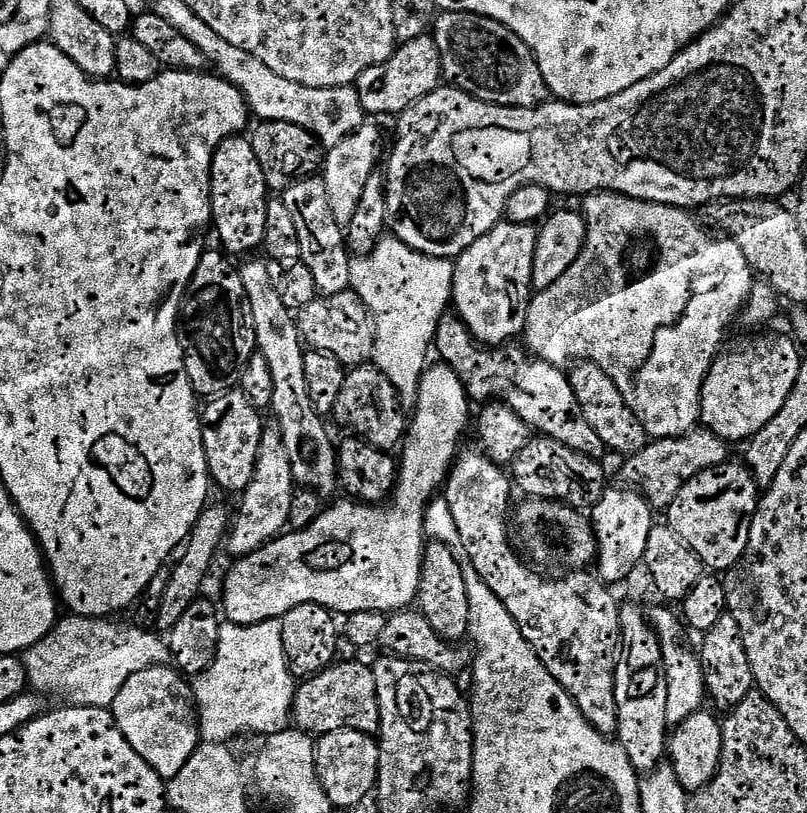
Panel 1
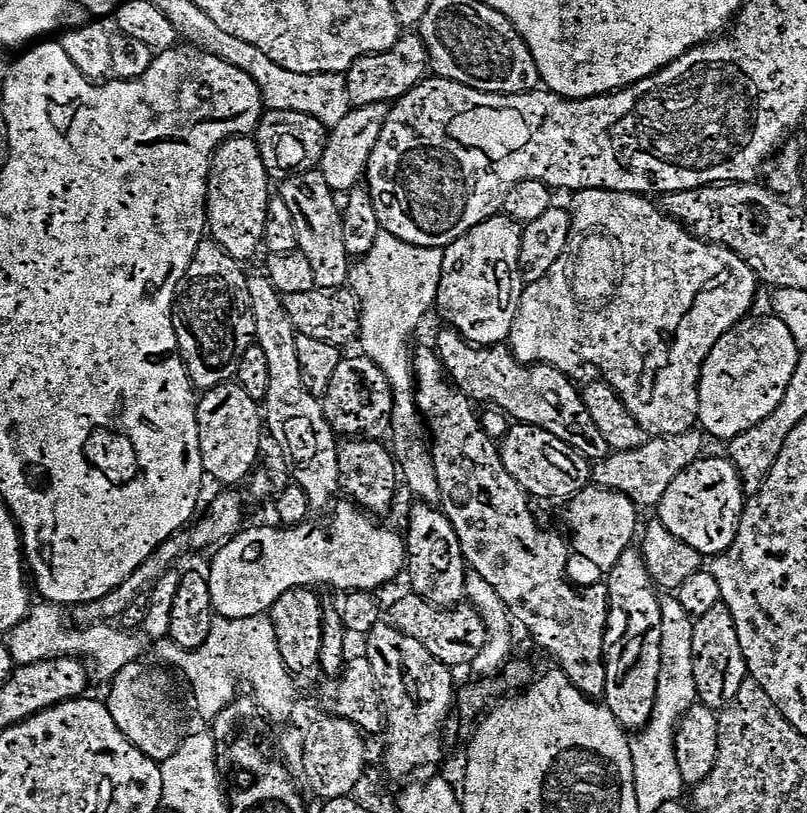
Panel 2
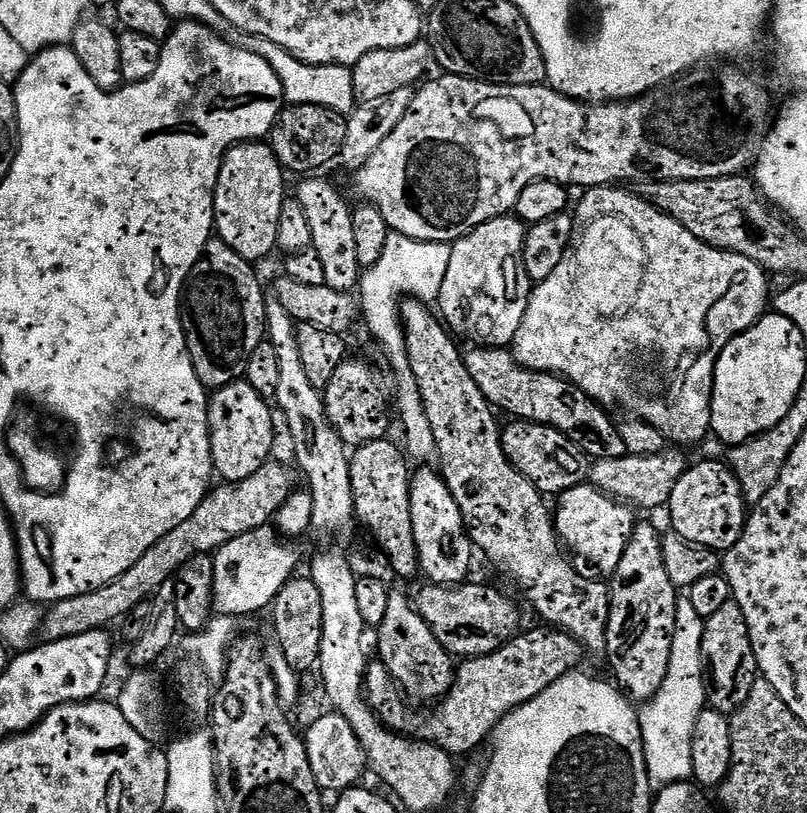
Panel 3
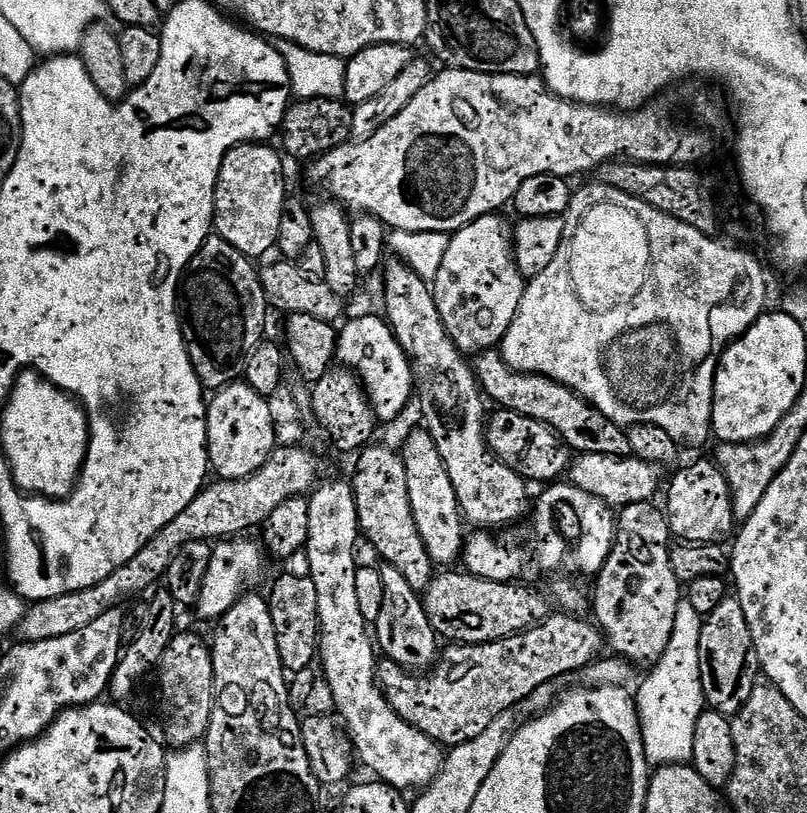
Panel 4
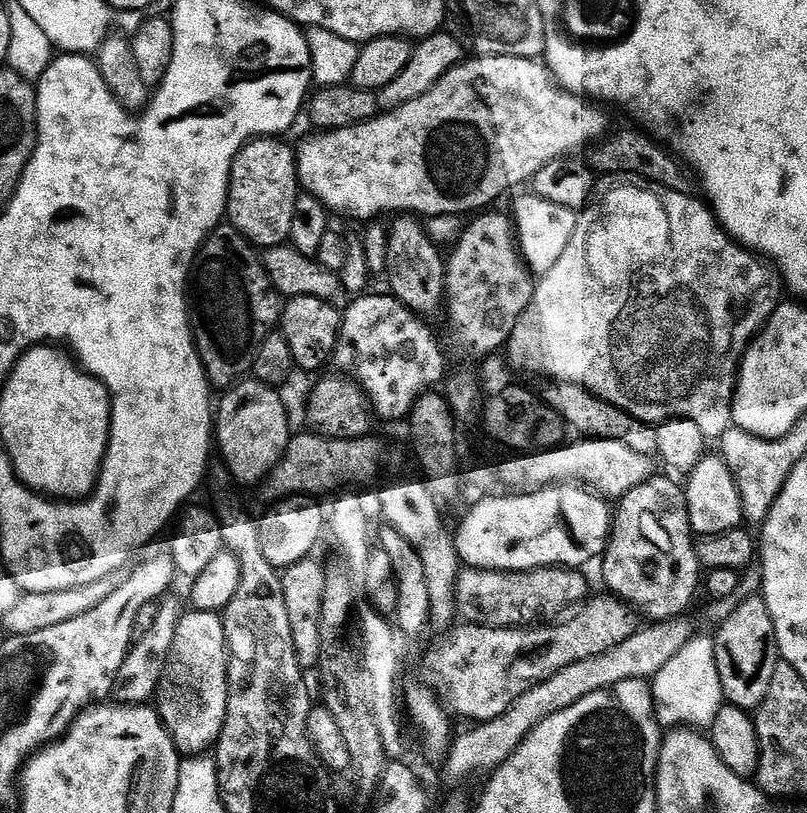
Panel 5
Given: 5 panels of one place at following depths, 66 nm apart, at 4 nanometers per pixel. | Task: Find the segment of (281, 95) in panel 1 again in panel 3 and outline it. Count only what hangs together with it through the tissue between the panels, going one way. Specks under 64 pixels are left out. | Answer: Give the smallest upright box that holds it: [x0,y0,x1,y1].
[238,35,358,114]

